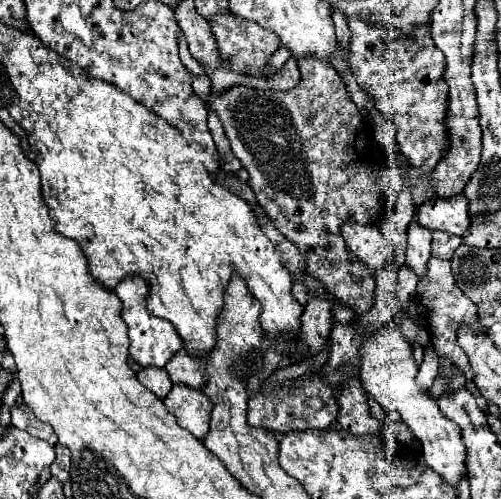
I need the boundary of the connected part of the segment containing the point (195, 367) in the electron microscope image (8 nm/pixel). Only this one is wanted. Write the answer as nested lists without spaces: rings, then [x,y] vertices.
[[[177,353],[167,365],[165,365],[169,377],[173,383],[185,383],[191,387],[203,385],[203,367],[201,361],[191,359],[187,353]]]

